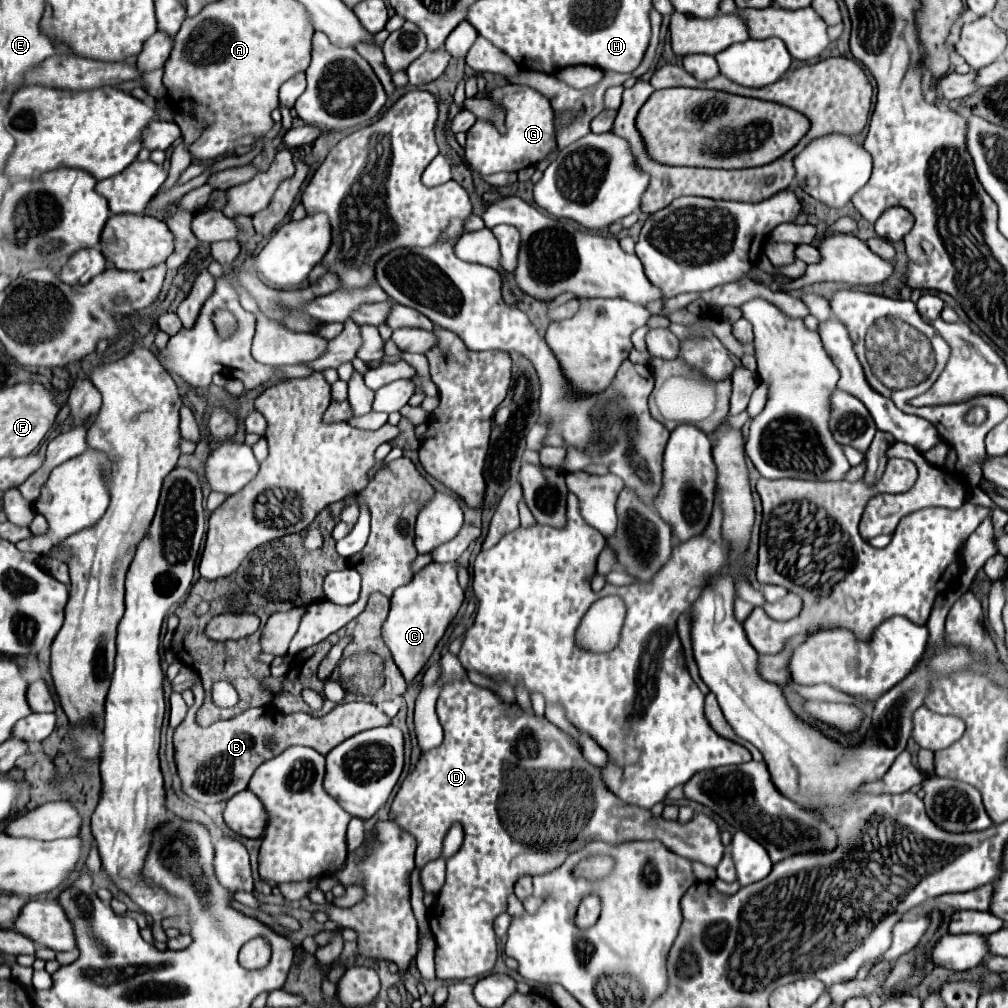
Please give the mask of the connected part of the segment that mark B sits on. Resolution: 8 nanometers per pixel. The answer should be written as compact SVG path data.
M194 686L192 694L194 704L190 706L186 720L174 732L174 760L182 780L182 790L202 804L230 800L240 790L246 790L254 770L262 762L284 752L288 746L310 746L326 756L346 738L370 728L390 724L390 718L376 704L348 702L338 704L338 708L328 712L328 716L320 718L310 714L282 714L272 704L268 704L262 708L248 708L240 716L216 722L210 728L200 728L194 718L204 700L202 686Z

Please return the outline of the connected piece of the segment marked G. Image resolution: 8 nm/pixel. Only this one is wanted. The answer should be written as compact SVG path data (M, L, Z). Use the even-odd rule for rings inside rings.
M504 84L488 92L488 100L502 106L506 120L504 120L504 134L496 130L496 126L488 120L478 118L474 126L468 130L466 140L466 158L474 170L480 174L496 174L496 172L518 172L528 166L536 166L546 160L552 152L558 150L556 136L554 136L554 112L550 102L536 90L518 84Z

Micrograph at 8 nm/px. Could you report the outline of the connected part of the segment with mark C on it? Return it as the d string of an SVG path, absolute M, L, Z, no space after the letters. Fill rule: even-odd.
M432 562L424 566L412 578L412 582L400 586L394 592L390 614L382 626L382 638L390 648L392 658L408 684L414 682L414 678L426 666L436 644L440 642L446 628L458 614L462 602L464 602L464 590L460 588L456 578L456 562L450 564Z

